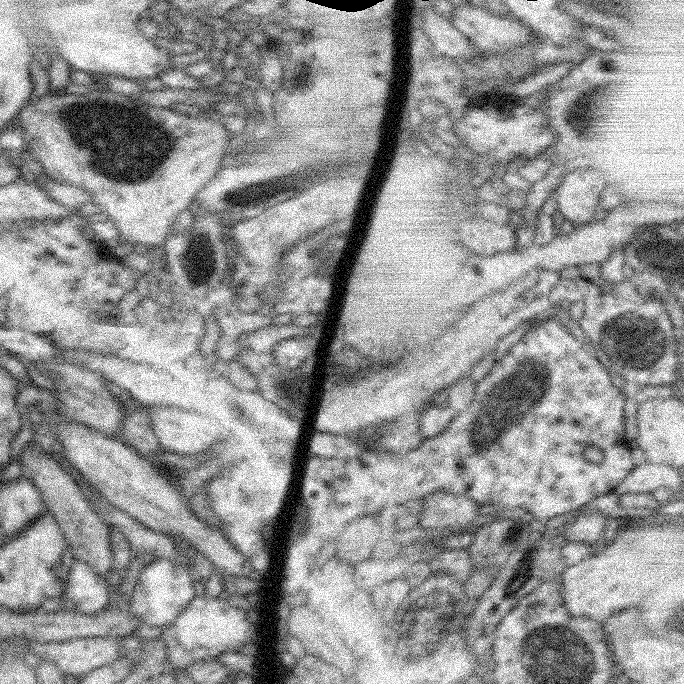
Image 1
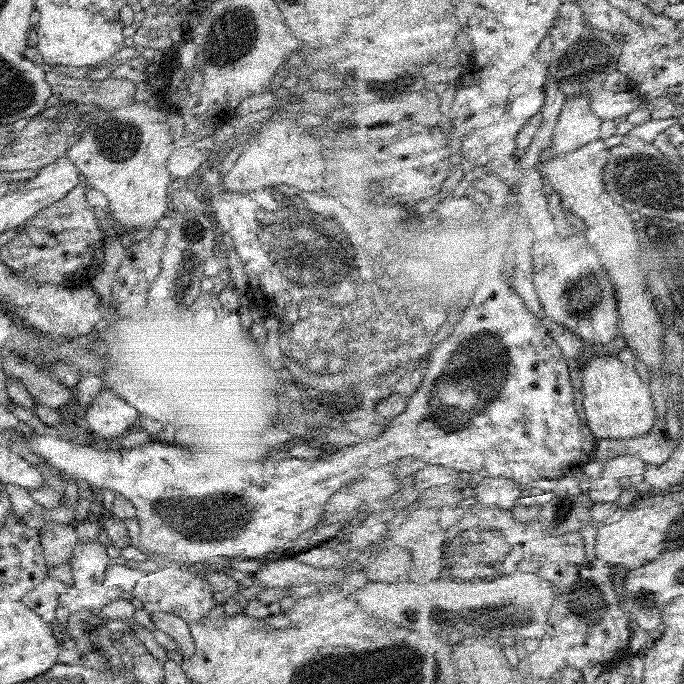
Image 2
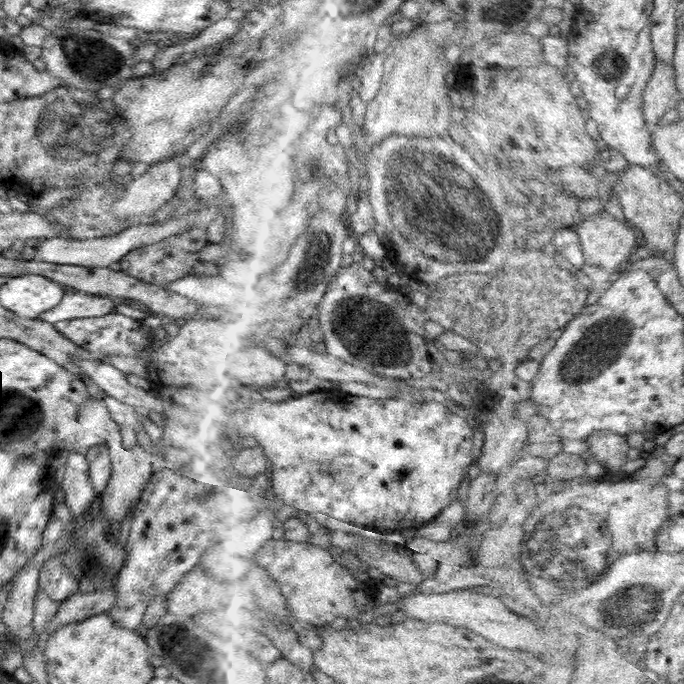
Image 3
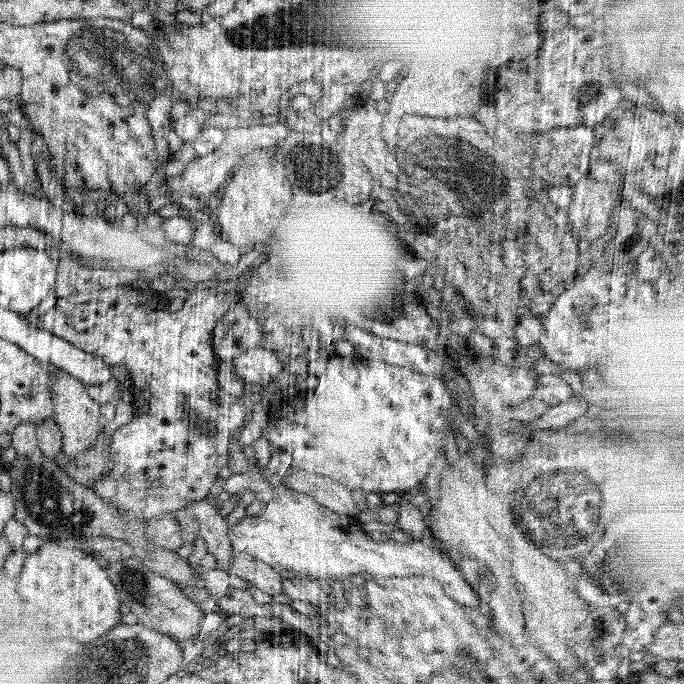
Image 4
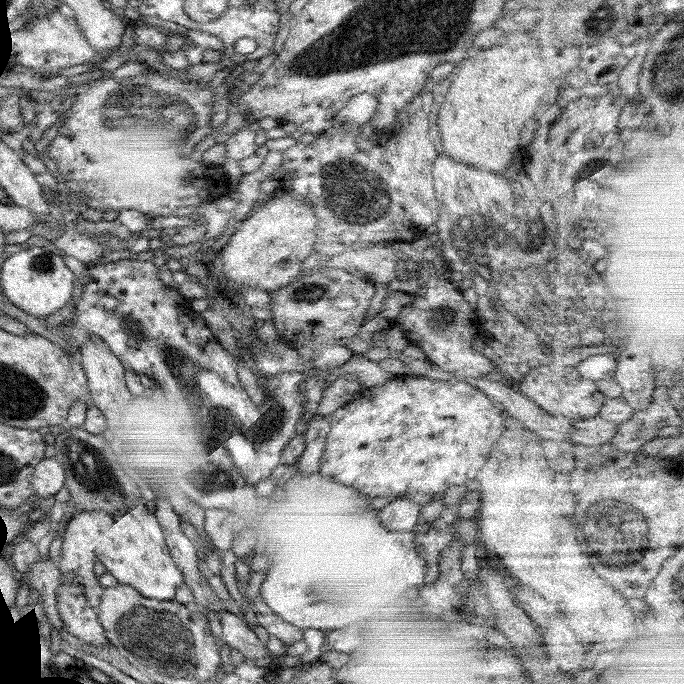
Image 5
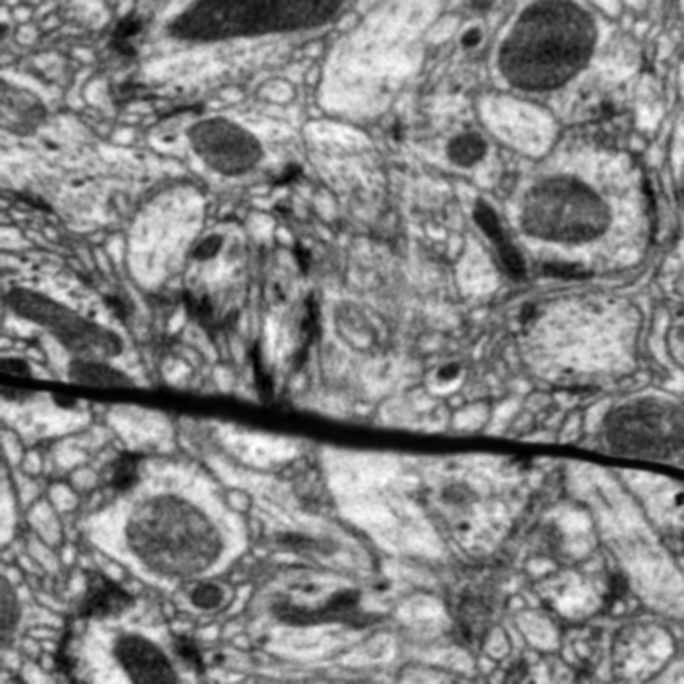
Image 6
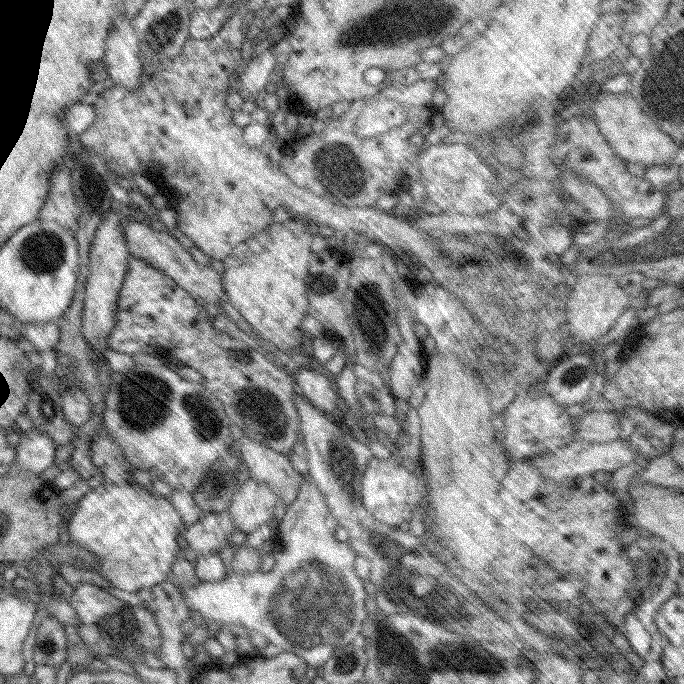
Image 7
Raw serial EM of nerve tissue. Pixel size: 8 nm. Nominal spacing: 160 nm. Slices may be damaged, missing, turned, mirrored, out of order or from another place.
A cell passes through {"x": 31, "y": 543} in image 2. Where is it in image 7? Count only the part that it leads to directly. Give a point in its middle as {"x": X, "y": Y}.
{"x": 159, "y": 317}

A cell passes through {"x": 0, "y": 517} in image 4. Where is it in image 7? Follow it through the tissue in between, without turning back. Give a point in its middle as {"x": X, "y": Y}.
{"x": 33, "y": 451}

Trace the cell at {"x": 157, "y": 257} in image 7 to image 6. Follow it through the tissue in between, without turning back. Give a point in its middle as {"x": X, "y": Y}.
{"x": 4, "y": 238}

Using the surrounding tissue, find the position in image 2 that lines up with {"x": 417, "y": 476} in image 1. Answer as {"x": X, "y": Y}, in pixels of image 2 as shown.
{"x": 394, "y": 450}

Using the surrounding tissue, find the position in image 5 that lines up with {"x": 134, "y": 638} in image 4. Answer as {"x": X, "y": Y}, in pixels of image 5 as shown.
{"x": 187, "y": 624}

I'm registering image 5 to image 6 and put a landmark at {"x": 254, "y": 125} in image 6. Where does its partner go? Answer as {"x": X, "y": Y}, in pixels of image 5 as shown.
{"x": 384, "y": 163}

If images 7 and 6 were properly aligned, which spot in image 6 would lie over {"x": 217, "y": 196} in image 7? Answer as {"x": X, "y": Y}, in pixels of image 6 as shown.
{"x": 97, "y": 190}

